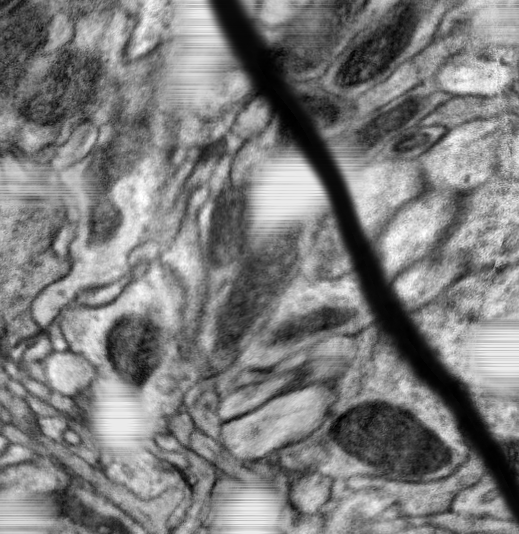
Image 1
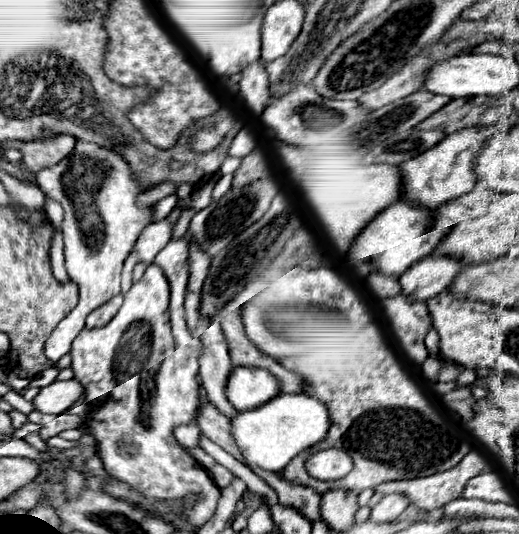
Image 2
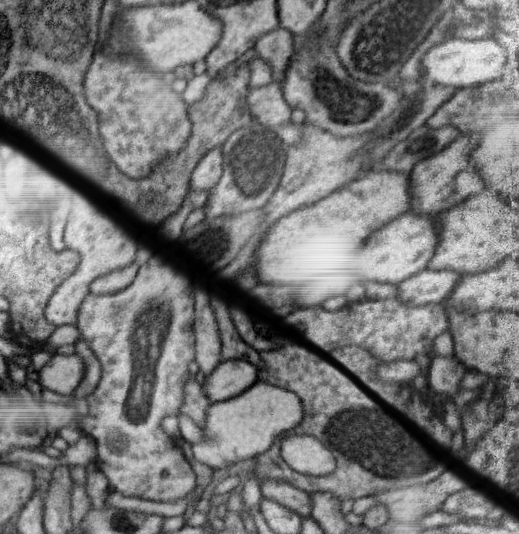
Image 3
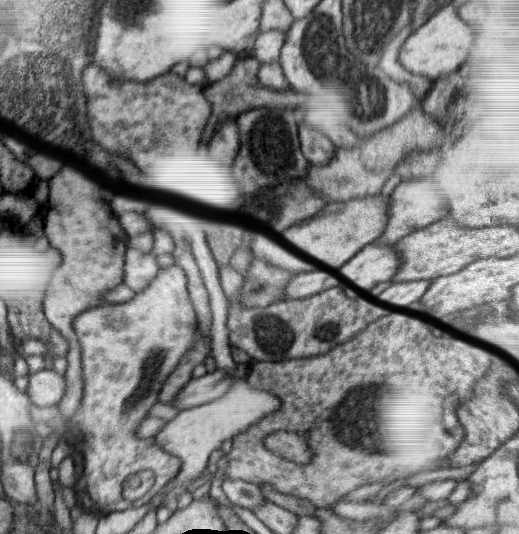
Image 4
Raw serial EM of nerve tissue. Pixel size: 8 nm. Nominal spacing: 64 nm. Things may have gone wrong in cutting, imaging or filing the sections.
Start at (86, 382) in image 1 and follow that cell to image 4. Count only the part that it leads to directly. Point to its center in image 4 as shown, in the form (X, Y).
(45, 389)

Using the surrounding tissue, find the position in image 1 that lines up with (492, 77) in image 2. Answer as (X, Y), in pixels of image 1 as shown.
(482, 78)

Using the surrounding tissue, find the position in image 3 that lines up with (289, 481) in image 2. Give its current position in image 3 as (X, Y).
(273, 466)

